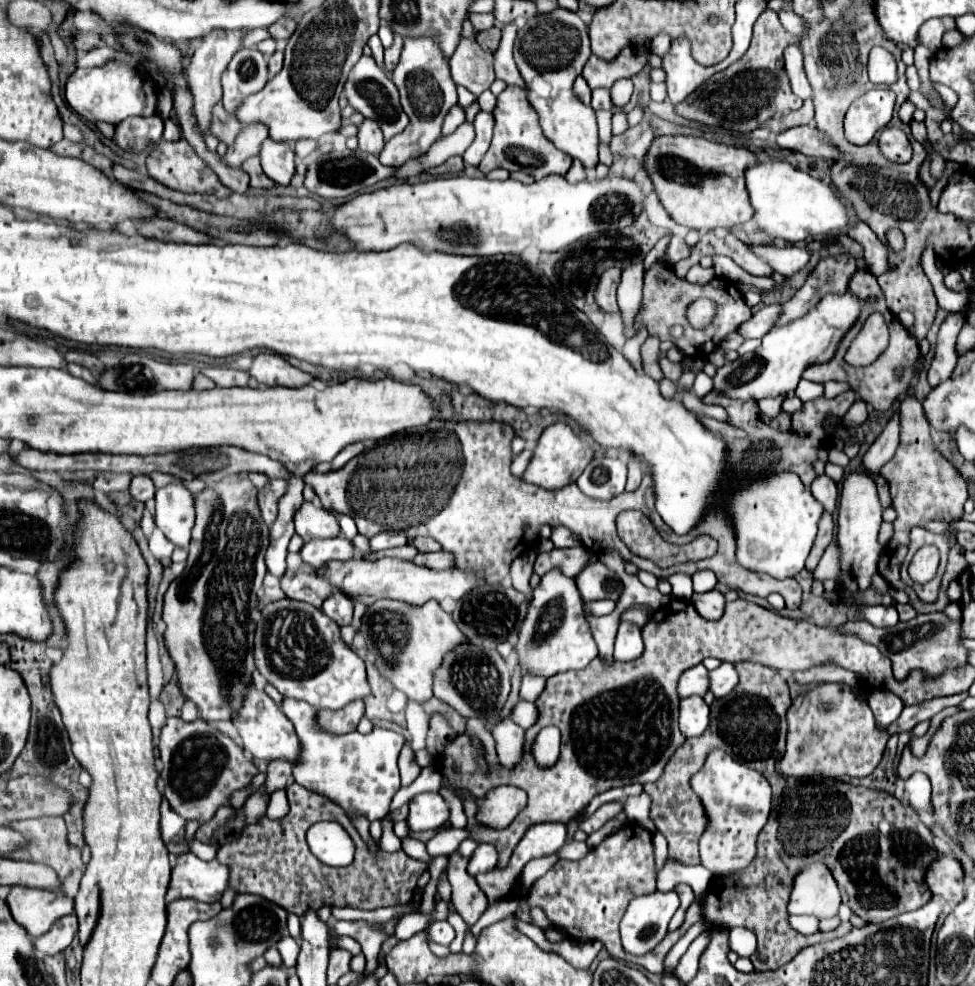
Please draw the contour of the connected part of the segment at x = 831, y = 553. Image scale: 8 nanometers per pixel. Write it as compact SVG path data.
M833 540L827 546L813 578L817 578L817 580L829 580L829 578L835 580L835 576L839 576L839 544L837 544L837 540Z

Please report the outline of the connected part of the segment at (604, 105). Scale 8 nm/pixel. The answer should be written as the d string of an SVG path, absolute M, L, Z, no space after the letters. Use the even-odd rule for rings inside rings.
M595 88L595 90L593 90L591 106L593 106L595 110L611 110L611 98L609 98L609 92L607 92L605 88Z

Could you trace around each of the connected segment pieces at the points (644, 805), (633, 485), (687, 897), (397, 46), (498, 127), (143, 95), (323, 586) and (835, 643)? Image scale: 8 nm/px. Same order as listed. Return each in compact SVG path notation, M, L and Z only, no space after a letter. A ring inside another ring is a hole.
M641 792L639 796L629 796L625 800L625 814L631 822L647 828L651 834L657 832L655 824L649 820L649 808L651 808L651 796L647 792Z
M629 458L629 476L627 476L627 492L633 492L639 488L643 478L643 464L637 458Z
M677 886L675 890L677 890L679 898L681 898L681 906L679 906L679 910L681 910L681 912L685 912L685 910L689 908L689 904L693 902L693 892L691 892L691 886Z
M394 33L394 41L391 48L385 50L385 70L393 72L403 49L403 38L399 34Z
M507 86L499 96L497 96L497 106L493 110L495 116L495 130L493 130L493 140L483 156L479 168L481 172L489 172L493 168L505 168L509 172L513 170L523 170L531 174L535 180L541 180L551 174L565 176L569 166L571 166L571 156L557 150L541 132L539 120L535 110L531 108L527 100L527 92L523 92L517 86ZM501 164L511 164L511 166L501 166Z
M107 62L101 68L77 68L65 86L69 106L89 122L119 124L129 116L151 116L157 112L157 96L153 86L147 86L139 72L117 62Z
M288 553L287 572L281 578L281 588L283 588L287 598L303 600L307 604L321 608L323 600L327 600L333 594L333 588L325 578L317 576L315 572L296 570L299 563L299 553Z
M741 598L727 602L725 612L719 620L701 618L699 612L695 610L695 606L687 600L671 600L663 608L655 610L651 620L643 626L643 640L645 640L645 652L637 660L613 662L611 666L605 666L601 658L595 658L585 670L563 672L563 674L551 676L547 680L545 690L535 700L535 706L539 708L539 720L531 728L525 730L523 758L511 770L507 770L501 764L497 768L487 764L487 772L483 772L479 758L485 758L485 748L475 746L471 742L471 738L465 734L459 734L455 740L451 740L451 744L447 744L447 750L443 750L443 754L437 756L435 768L439 770L443 782L465 790L475 798L482 798L491 788L495 788L499 784L513 784L513 786L527 792L527 798L529 798L527 806L517 814L515 822L511 822L511 826L505 830L487 830L487 828L479 826L475 820L476 802L468 799L461 800L465 816L467 816L465 830L479 844L481 842L495 844L495 848L499 852L497 868L507 866L513 848L519 844L519 840L523 838L527 828L531 828L533 824L539 824L539 822L563 822L563 824L567 824L569 820L577 818L577 814L581 814L585 810L585 806L591 802L591 798L599 792L605 792L605 790L615 788L615 786L625 786L631 782L639 782L639 784L655 782L663 774L667 760L685 742L685 736L677 724L677 718L679 718L677 680L687 668L697 666L699 662L703 662L709 656L719 658L721 662L755 662L755 664L763 664L763 666L769 666L775 670L789 670L789 672L807 670L815 664L835 662L847 670L857 672L863 684L869 684L873 688L887 688L887 672L885 672L885 676L873 676L873 672L883 674L883 670L887 666L887 658L883 658L879 654L877 654L877 658L873 658L873 648L875 648L873 644L863 644L863 640L859 640L855 636L839 634L835 628L821 628L821 626L815 626L815 624L805 622L805 620L791 620L791 618L779 616L773 610L761 608L759 604L753 604L753 602L741 600ZM549 724L555 724L561 730L561 742L563 742L561 744L561 758L553 768L537 768L535 760L531 756L531 744L533 744L537 732Z

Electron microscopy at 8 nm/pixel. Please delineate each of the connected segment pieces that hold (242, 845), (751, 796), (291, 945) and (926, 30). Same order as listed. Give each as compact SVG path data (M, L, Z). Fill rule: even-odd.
M291 784L287 786L287 798L291 810L283 820L263 818L259 824L243 828L239 840L231 840L231 844L223 844L219 848L217 860L231 868L229 888L259 894L297 916L303 916L307 906L321 908L325 904L333 904L341 908L349 906L375 910L381 906L403 906L411 900L417 878L427 868L425 862L413 860L401 850L385 852L377 848L377 854L373 854L365 840L361 840L355 826L349 822L343 808L339 808L333 800L327 800L327 796L319 796L317 792L309 792L299 784ZM317 820L335 820L351 834L357 852L349 866L333 868L311 854L305 832Z
M715 748L709 752L701 770L691 776L691 788L701 798L707 816L707 828L699 840L701 864L715 866L715 876L727 876L747 868L757 852L757 834L771 812L771 786L767 778Z
M283 936L283 940L279 940L277 948L281 952L283 964L287 968L293 968L297 964L297 956L299 956L299 944L295 942L295 938L293 936Z
M931 18L927 20L921 30L919 30L919 40L925 48L929 48L931 52L937 52L941 48L941 36L945 30L955 28L953 18Z

